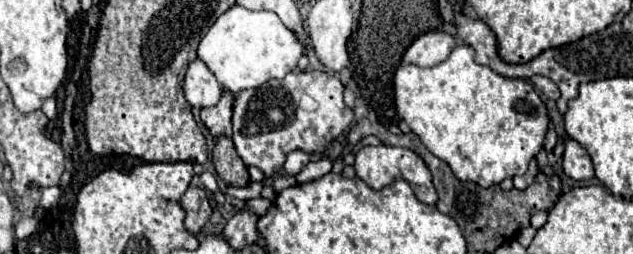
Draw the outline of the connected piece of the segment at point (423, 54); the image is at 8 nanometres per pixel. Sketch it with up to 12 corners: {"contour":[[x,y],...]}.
{"contour":[[445,32],[419,36],[403,64],[423,68],[443,62],[455,48]]}

